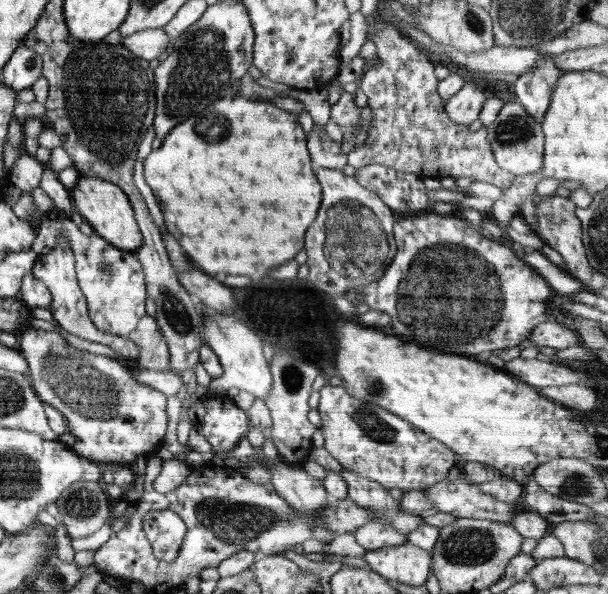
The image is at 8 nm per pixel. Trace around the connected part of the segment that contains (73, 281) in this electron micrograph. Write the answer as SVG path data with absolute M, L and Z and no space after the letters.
M66 238L60 239L56 249L50 251L48 255L39 255L32 266L31 272L34 277L37 277L43 284L50 290L53 300L50 304L50 312L53 315L53 319L56 321L58 327L62 327L64 331L76 335L76 337L82 337L86 341L94 341L94 343L102 343L102 345L108 345L112 349L119 353L120 361L131 364L139 356L140 350L135 341L131 339L114 335L110 332L102 331L98 329L88 317L87 299L82 293L81 287L77 280L77 273L75 270L75 257L70 249L70 240Z

